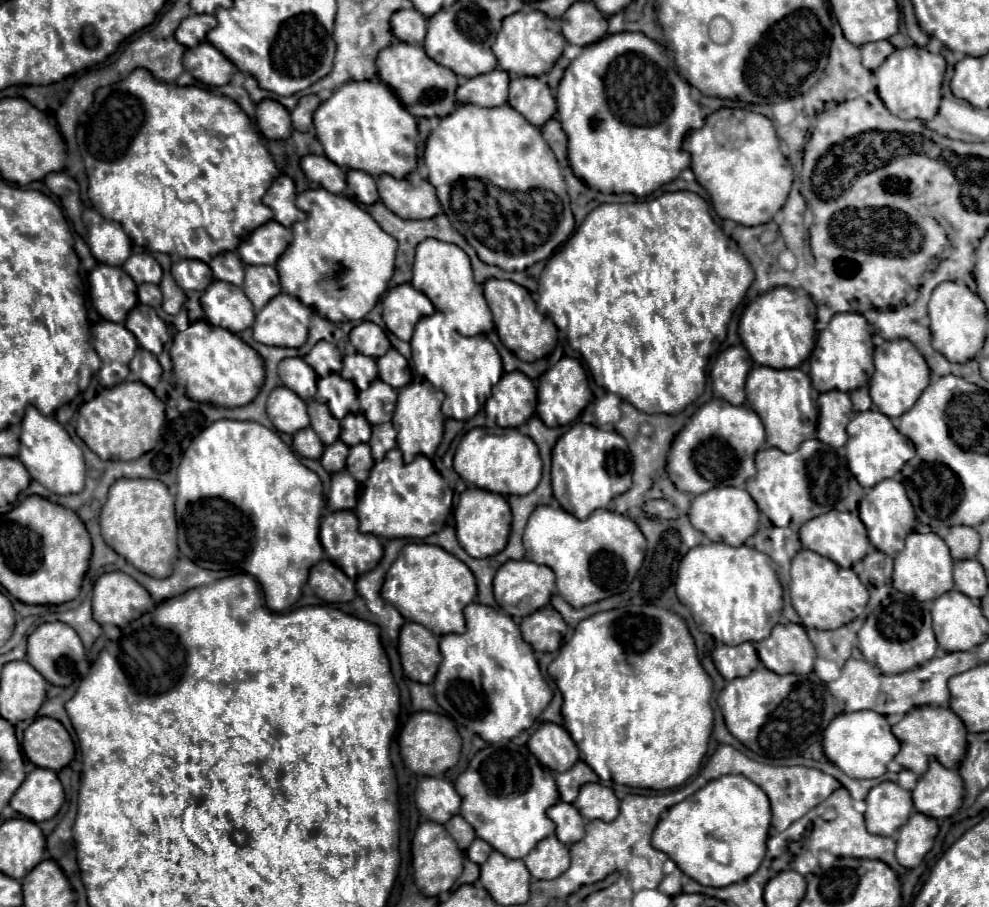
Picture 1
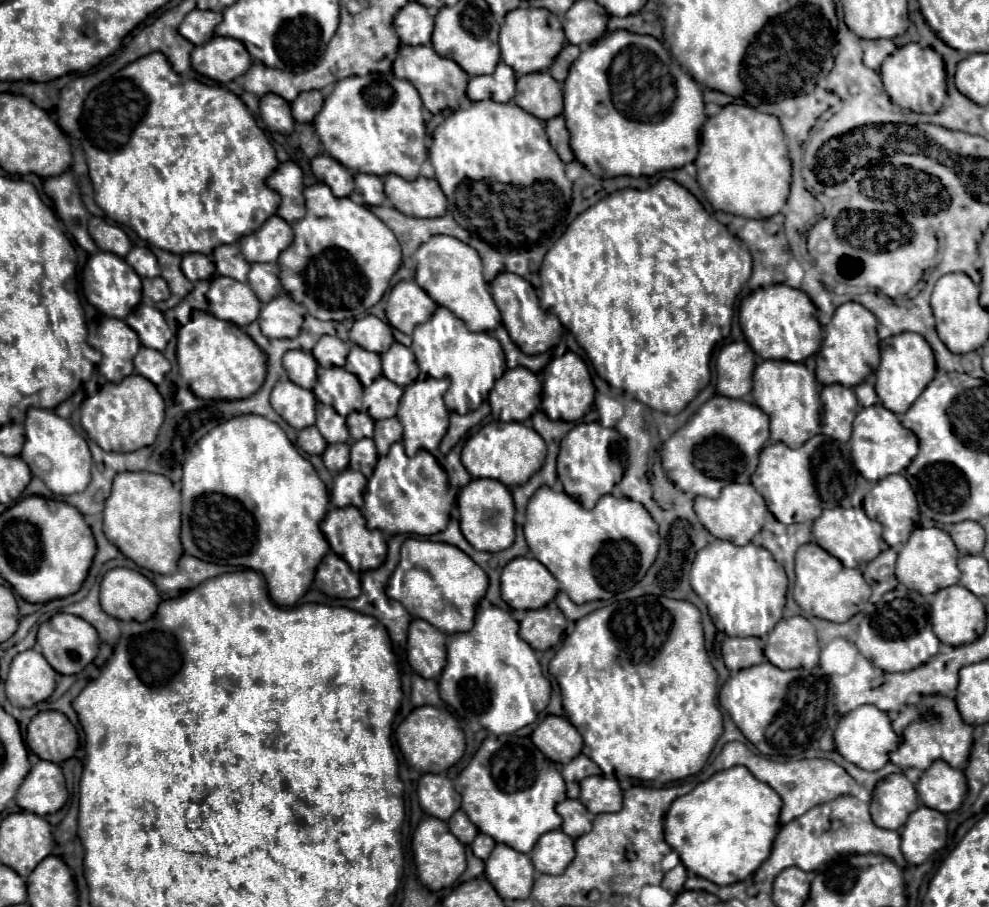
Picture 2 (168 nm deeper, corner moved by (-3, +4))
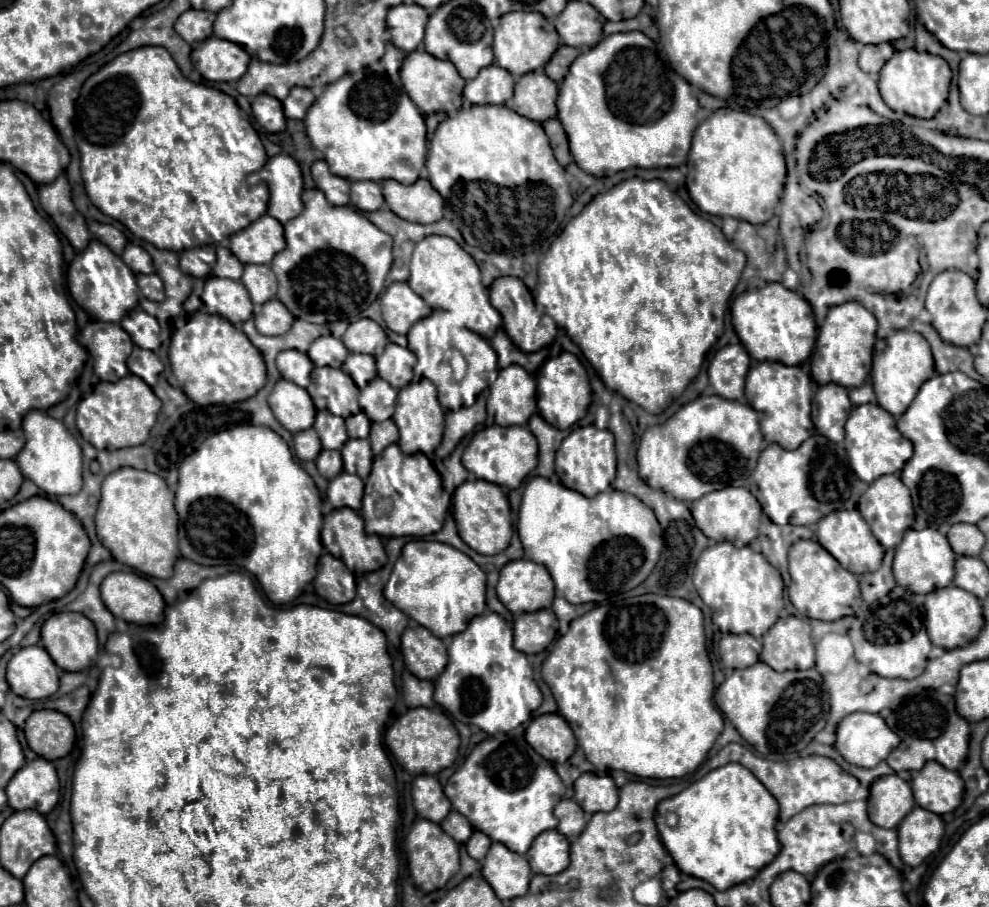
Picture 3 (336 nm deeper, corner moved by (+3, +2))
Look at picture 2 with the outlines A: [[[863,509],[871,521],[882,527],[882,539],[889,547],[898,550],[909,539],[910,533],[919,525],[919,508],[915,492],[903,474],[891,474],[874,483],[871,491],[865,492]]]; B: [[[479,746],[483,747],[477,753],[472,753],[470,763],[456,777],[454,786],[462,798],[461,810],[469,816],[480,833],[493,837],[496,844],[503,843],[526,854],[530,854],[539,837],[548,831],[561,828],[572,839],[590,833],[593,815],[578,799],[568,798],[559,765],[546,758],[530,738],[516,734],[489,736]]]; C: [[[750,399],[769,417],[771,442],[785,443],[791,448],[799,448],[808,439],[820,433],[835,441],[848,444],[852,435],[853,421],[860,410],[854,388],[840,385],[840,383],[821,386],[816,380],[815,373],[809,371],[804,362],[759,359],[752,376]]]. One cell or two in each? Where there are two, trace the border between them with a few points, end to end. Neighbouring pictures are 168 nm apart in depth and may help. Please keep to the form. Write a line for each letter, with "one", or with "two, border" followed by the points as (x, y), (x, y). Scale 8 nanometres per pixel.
A: one
B: two, border (567, 798), (565, 797), (555, 806), (555, 811), (561, 818), (561, 827)
C: two, border (821, 386), (819, 390), (819, 423), (822, 432)

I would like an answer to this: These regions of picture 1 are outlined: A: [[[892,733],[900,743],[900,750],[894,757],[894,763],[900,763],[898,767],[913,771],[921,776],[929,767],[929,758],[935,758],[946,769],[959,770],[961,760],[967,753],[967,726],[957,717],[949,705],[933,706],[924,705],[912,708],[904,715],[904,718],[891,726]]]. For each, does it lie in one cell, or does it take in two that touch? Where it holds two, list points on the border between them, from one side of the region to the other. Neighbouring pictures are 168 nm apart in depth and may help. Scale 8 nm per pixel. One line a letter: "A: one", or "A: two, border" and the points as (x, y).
A: one

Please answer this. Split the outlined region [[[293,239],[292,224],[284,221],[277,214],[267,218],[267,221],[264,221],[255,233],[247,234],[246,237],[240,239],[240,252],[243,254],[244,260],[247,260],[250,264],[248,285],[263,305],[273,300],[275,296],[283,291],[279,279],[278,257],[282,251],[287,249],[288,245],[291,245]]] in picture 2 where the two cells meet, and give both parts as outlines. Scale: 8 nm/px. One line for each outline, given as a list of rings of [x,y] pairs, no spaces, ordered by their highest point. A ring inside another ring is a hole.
[[[275,214],[267,218],[255,233],[240,239],[240,252],[248,264],[274,263],[293,239],[292,224]]]
[[[278,262],[250,264],[248,285],[253,289],[261,304],[267,304],[283,291],[279,273],[280,268]]]

